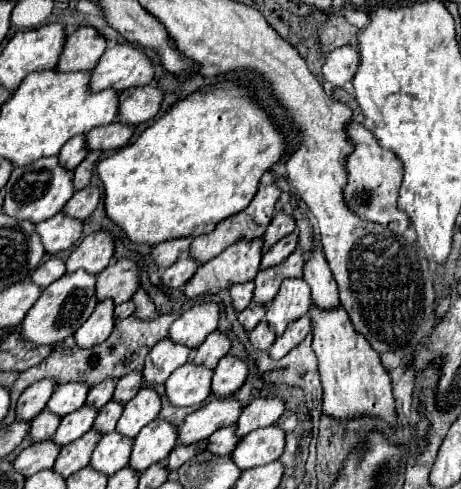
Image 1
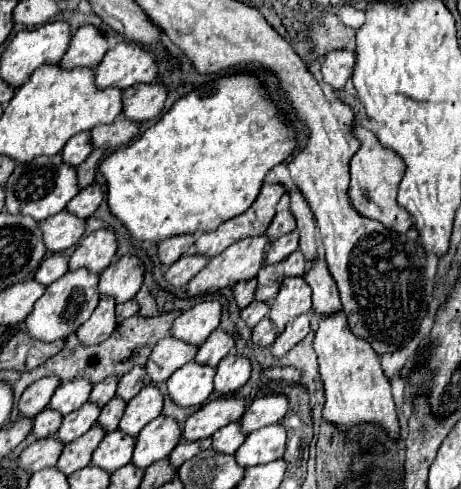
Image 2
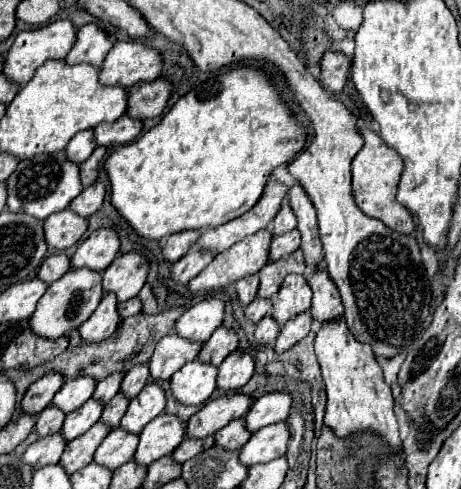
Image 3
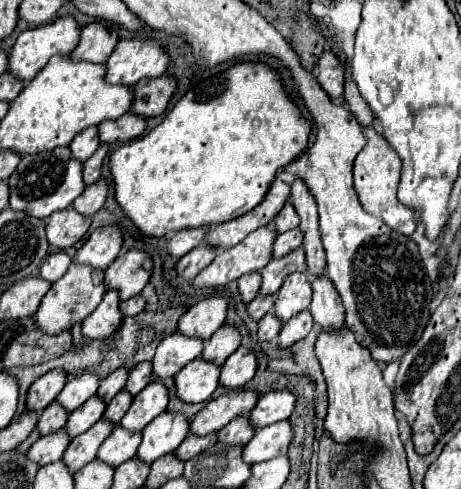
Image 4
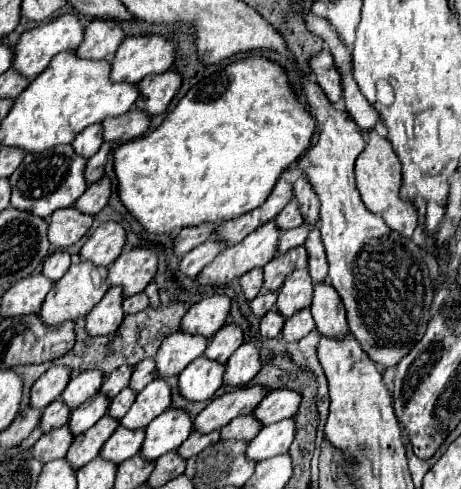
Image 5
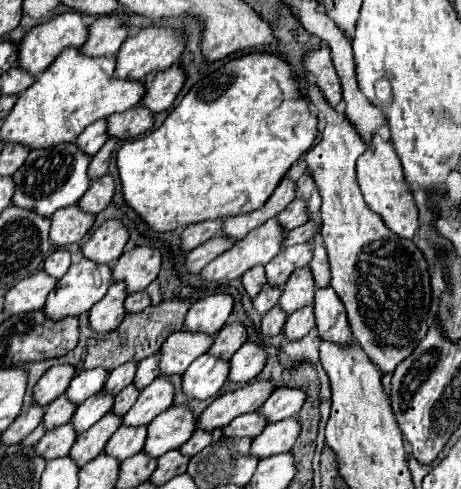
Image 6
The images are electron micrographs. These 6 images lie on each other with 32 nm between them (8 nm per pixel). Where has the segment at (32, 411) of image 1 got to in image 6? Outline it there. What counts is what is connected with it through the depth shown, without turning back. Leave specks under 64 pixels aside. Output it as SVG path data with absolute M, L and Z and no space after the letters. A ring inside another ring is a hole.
M60 364L60 366L52 366L34 386L34 404L42 404L48 406L50 402L54 402L60 394L64 394L64 390L68 388L70 380L74 376L74 368L68 364Z

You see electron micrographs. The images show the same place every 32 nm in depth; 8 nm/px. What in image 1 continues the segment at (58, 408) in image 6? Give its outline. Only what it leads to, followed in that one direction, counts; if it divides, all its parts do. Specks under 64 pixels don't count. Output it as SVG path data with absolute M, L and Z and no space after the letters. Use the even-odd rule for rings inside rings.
M42 410L32 422L30 422L30 430L28 430L28 436L32 438L32 442L44 442L44 440L50 440L52 434L56 432L60 424L60 416L48 412L48 410Z

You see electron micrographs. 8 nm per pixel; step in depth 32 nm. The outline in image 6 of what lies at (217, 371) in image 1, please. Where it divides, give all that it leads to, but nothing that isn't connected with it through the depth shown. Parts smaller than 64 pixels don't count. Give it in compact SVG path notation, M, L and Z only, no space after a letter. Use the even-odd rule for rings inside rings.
M246 342L236 354L230 358L230 374L228 382L248 384L252 382L264 368L266 354L256 342Z

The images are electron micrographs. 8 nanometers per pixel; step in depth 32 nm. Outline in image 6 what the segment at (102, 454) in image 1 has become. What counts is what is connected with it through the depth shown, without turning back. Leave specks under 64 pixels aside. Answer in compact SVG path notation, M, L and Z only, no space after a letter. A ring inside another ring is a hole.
M120 426L114 436L108 440L104 452L106 456L116 458L118 462L138 454L144 448L144 440L146 440L146 426L140 428L128 428L128 426Z

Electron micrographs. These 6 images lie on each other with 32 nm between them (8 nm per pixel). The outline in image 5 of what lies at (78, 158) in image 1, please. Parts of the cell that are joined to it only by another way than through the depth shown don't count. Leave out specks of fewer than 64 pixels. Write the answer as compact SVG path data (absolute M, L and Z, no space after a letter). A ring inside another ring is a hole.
M92 124L84 132L80 132L80 136L76 136L76 140L72 142L72 148L78 156L84 156L88 160L90 156L94 156L94 152L100 148L102 142L104 142L102 140L102 126Z

